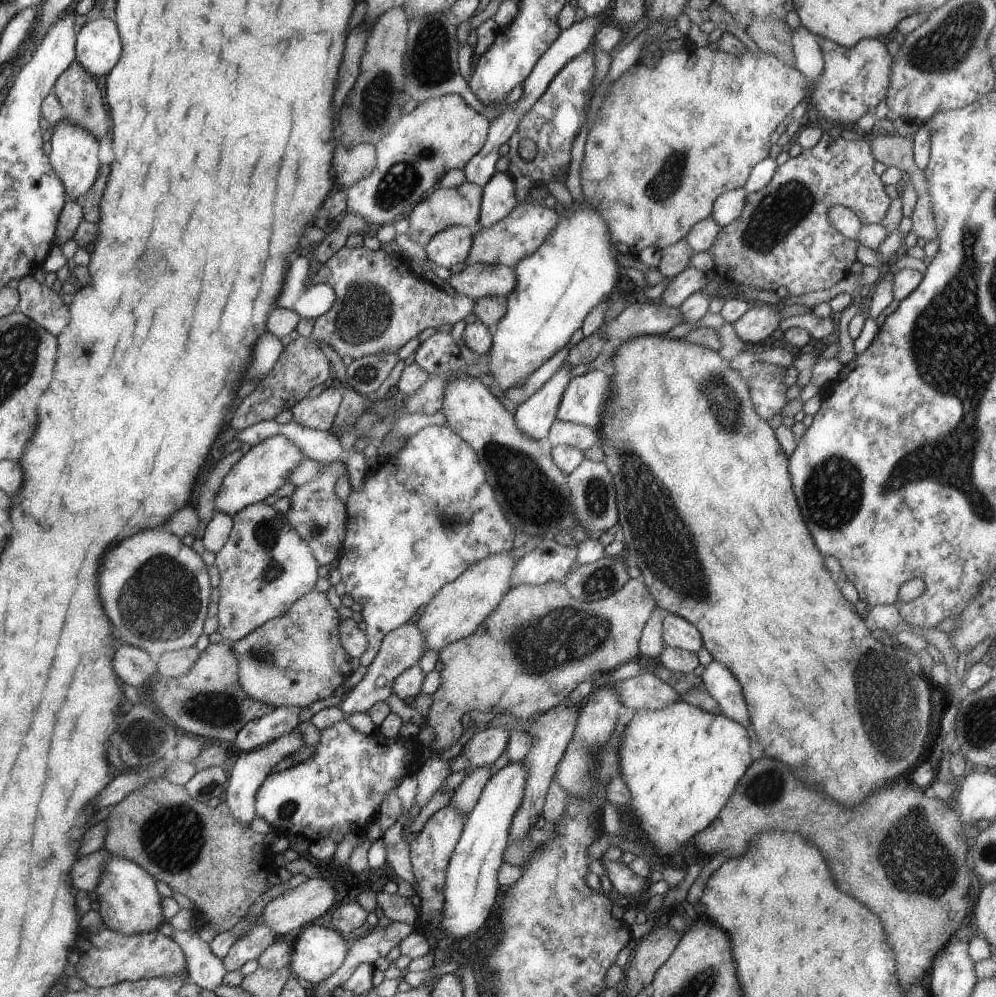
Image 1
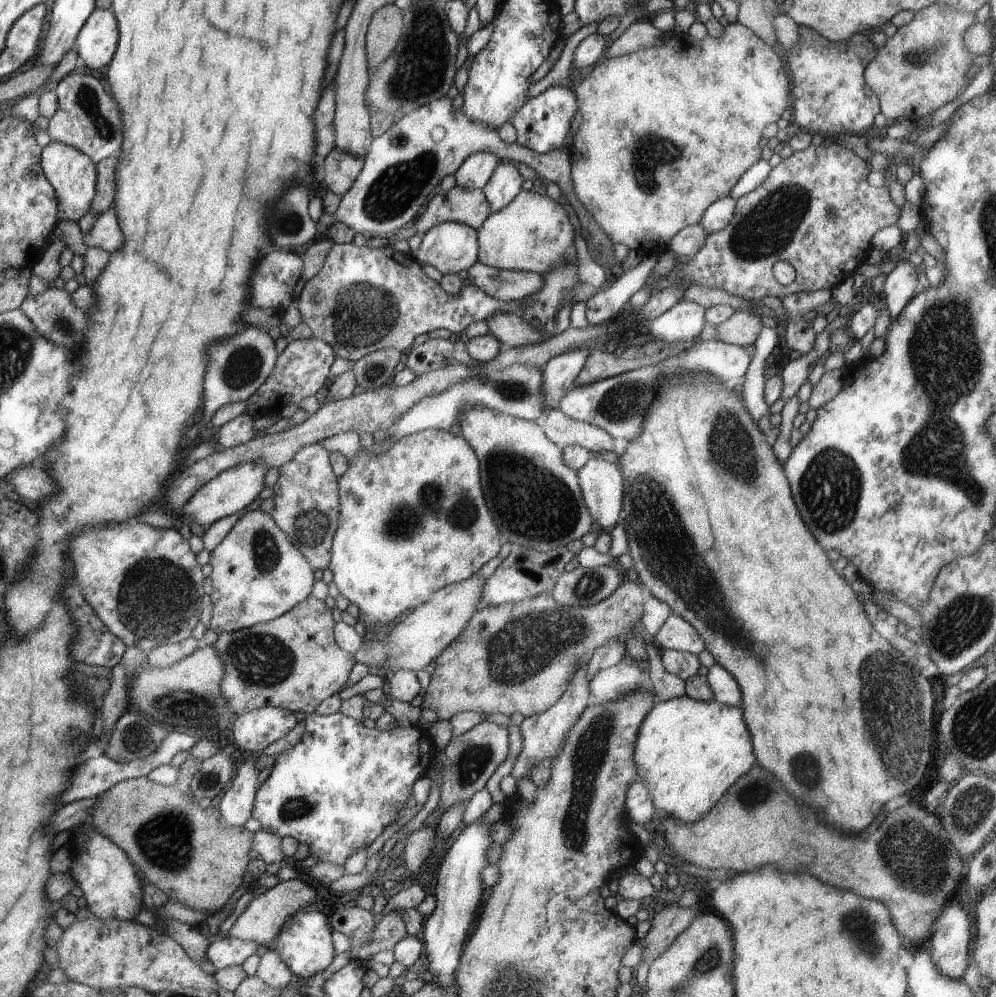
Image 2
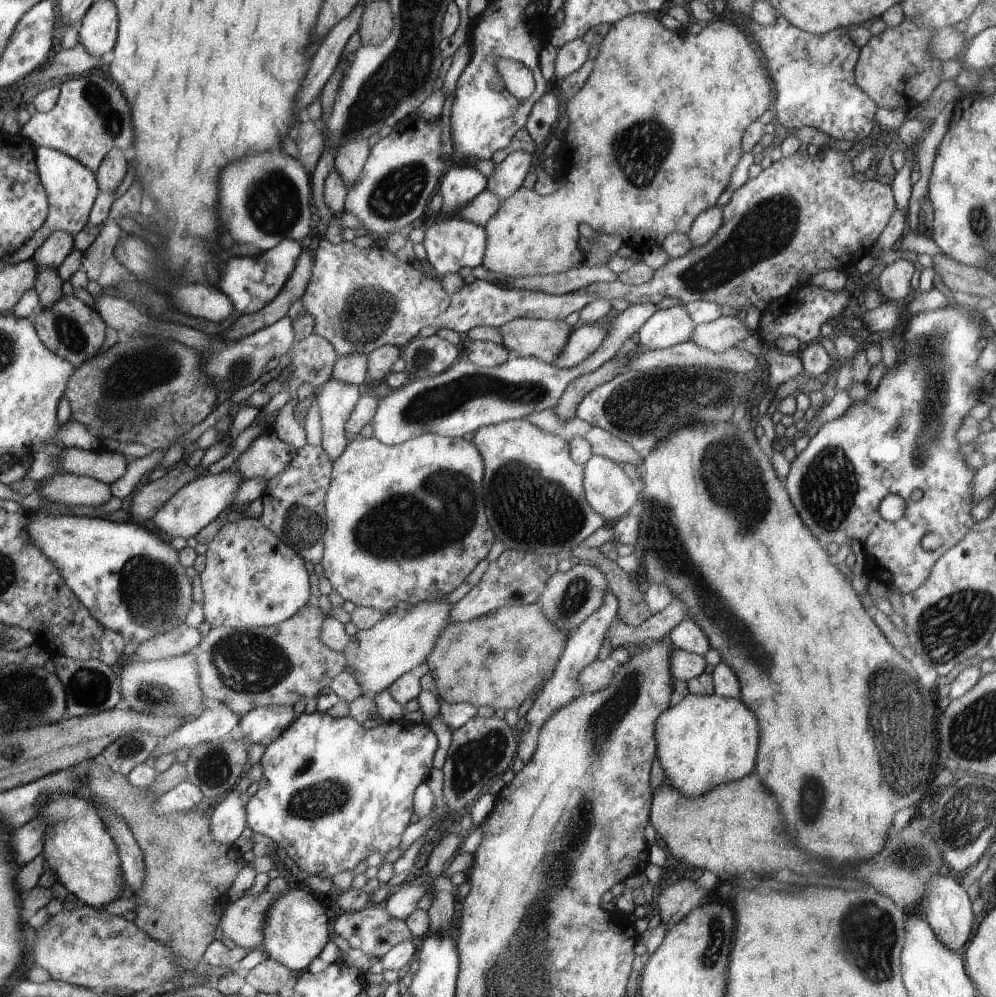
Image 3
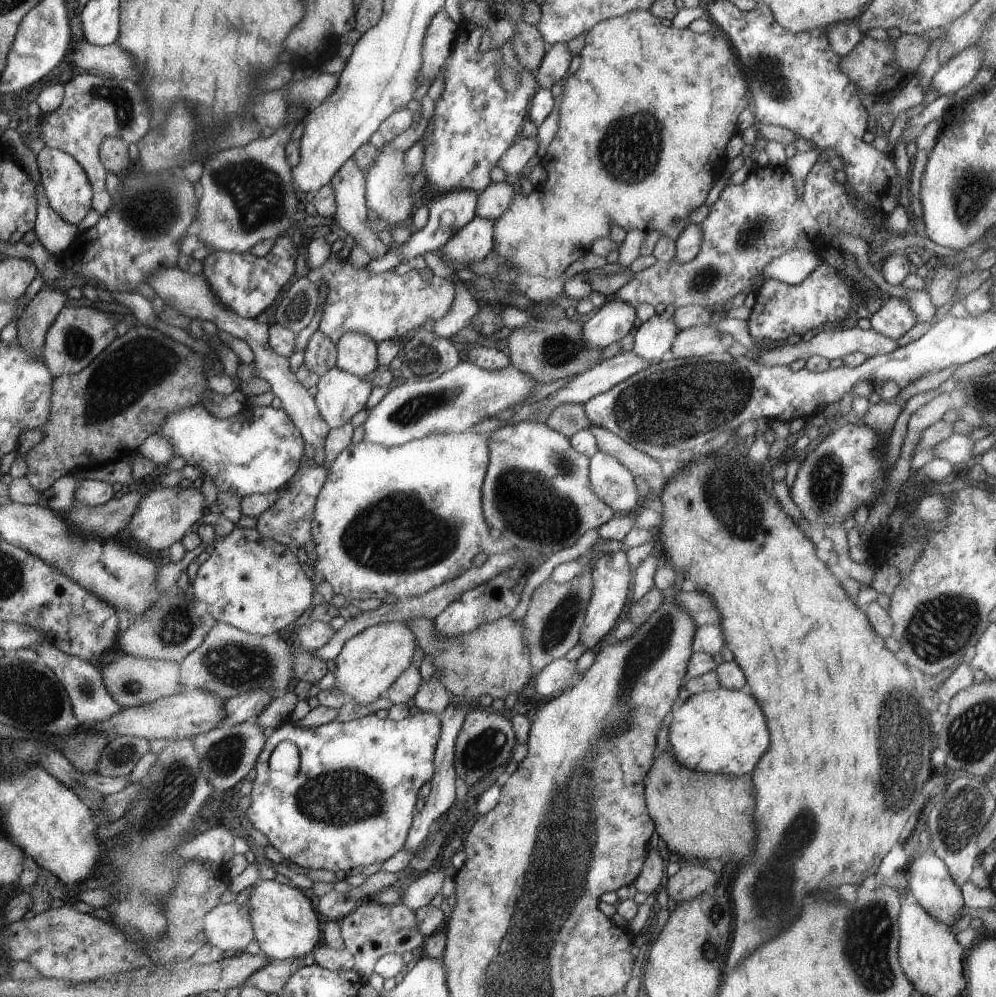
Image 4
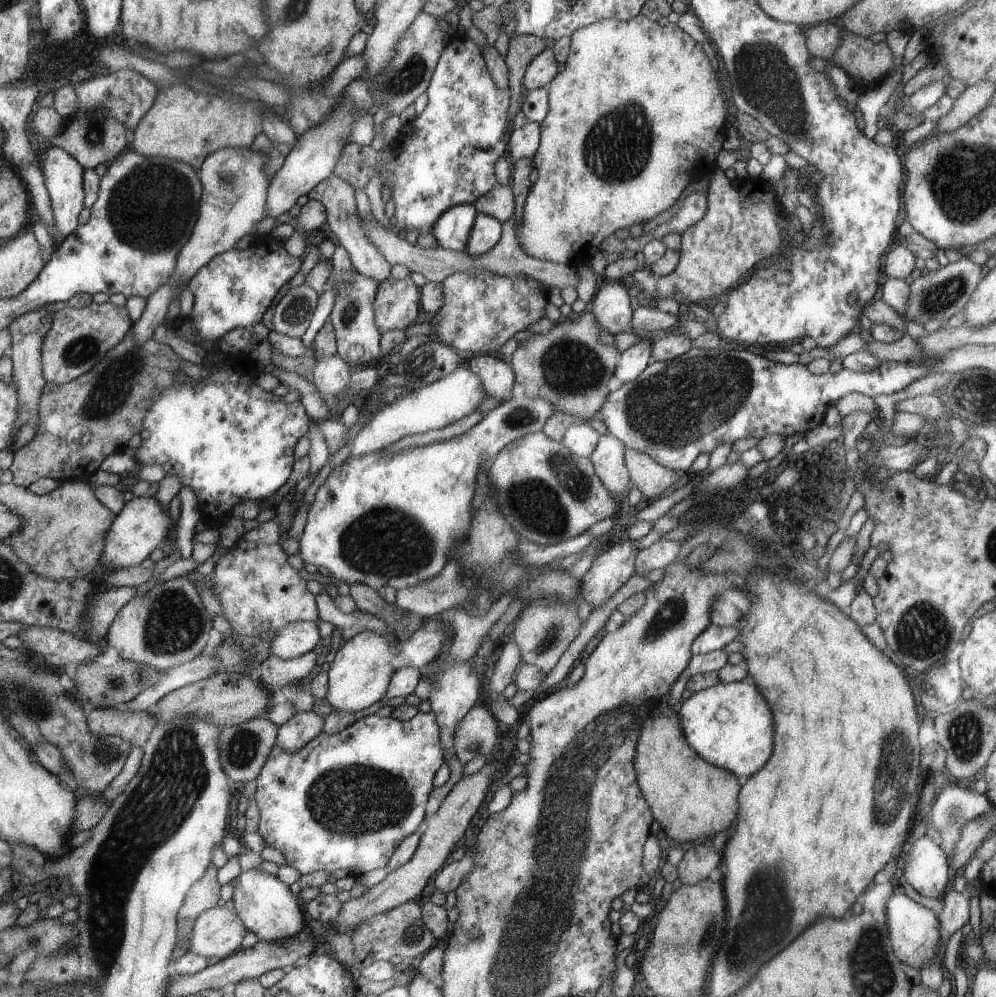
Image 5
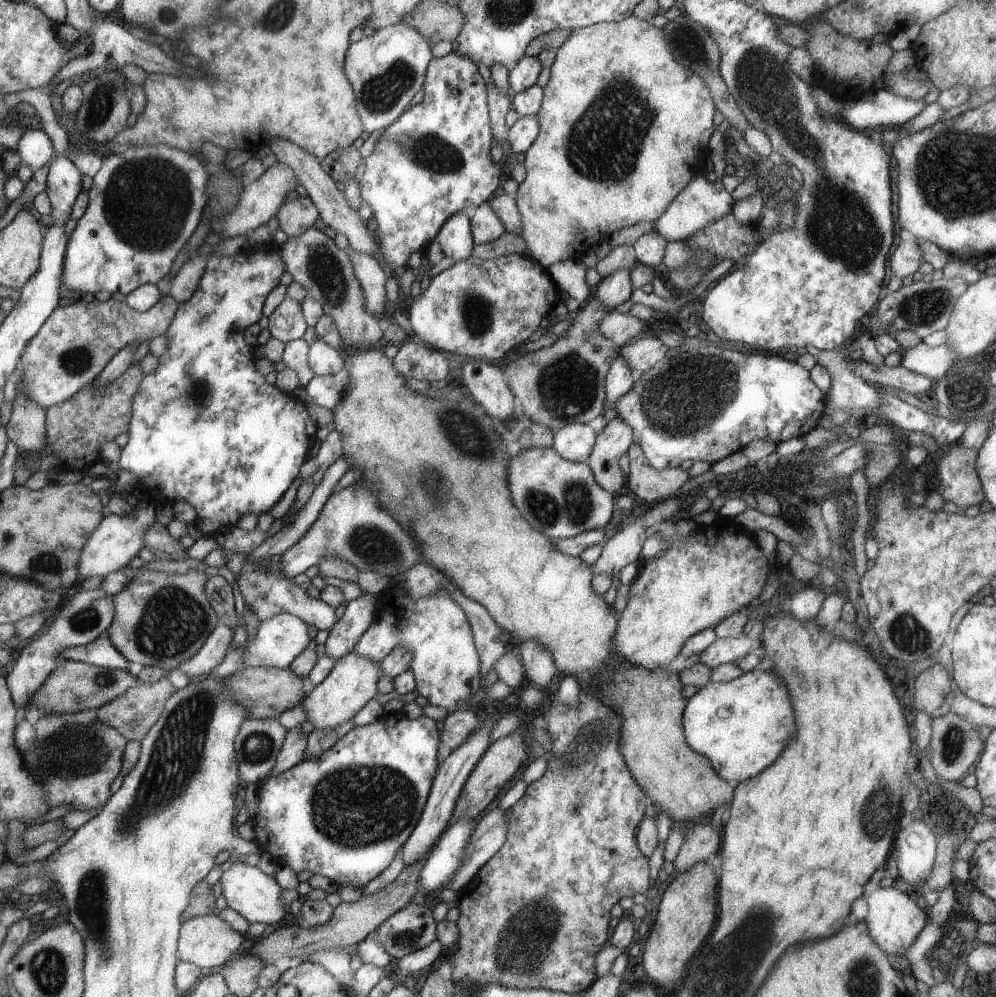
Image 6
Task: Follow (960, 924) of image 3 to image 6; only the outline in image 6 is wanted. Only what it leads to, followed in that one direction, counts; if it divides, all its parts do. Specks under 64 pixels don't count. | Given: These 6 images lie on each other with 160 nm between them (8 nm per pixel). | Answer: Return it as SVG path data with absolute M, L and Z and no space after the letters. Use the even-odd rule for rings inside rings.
M921 818L908 828L899 827L891 852L891 857L897 862L899 876L907 882L906 889L919 890L935 865L937 839Z

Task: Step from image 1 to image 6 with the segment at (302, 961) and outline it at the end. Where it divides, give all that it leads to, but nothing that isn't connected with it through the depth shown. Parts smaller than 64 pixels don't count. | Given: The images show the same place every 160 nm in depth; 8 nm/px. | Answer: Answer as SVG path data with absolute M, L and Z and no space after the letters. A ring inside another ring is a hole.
M238 861L222 873L220 884L223 888L222 896L227 900L227 906L241 913L251 923L262 922L270 928L284 918L283 888L278 886L274 875L266 876L262 870L258 870L258 867Z

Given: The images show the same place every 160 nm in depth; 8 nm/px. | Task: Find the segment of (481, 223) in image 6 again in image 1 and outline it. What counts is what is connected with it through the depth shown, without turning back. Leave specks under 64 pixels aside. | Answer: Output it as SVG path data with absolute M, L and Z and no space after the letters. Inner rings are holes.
M446 227L426 246L425 251L430 262L450 269L464 262L473 243L474 231L468 227Z

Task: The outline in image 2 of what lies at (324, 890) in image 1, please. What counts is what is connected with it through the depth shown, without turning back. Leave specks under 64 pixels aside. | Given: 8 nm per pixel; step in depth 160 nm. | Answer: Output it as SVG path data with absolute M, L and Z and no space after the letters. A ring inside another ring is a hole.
M301 879L281 881L275 887L266 890L264 894L254 899L240 914L232 928L229 936L243 941L254 941L262 946L263 950L272 948L281 930L289 923L289 920L302 909L314 906L316 890Z

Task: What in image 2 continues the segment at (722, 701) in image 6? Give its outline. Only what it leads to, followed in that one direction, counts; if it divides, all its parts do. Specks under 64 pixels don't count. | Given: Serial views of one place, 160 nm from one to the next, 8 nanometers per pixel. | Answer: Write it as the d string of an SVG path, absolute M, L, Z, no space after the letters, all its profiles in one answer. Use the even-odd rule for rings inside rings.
M688 695L655 704L650 709L650 712L646 714L645 719L640 725L633 754L633 763L637 768L636 781L642 781L646 785L646 788L648 788L652 804L657 810L656 816L659 816L660 818L666 818L666 816L668 816L674 820L685 823L695 823L702 817L706 817L710 812L710 809L714 808L714 805L724 796L724 794L726 794L726 791L730 786L732 786L743 774L746 774L756 762L757 760L753 753L751 736L748 732L748 727L744 720L741 707L723 705L715 700L710 703L705 703L704 701L697 701L696 699L690 698Z

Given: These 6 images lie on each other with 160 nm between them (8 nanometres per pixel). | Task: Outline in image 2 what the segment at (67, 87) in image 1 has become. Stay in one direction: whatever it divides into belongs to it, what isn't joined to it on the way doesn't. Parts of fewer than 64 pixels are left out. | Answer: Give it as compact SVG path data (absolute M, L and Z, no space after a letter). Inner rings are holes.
M68 73L56 89L58 110L46 130L52 141L69 144L87 154L96 164L106 157L120 154L123 124L117 104L102 82L90 74Z

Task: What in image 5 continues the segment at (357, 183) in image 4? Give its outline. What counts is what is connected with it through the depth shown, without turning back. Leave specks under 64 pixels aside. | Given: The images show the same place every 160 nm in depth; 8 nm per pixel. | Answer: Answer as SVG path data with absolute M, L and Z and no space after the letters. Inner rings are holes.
M332 174L320 182L308 193L310 199L321 200L327 210L327 222L338 242L347 250L353 270L365 277L378 279L379 284L390 276L390 263L380 249L369 239L367 230L359 217L357 209L357 192L355 188L341 176Z

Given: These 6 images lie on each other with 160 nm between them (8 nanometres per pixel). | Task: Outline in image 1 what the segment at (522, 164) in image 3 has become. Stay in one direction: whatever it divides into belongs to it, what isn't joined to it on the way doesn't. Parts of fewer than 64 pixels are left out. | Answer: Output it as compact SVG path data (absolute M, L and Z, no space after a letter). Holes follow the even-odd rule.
M497 171L483 187L485 194L482 198L480 218L473 231L500 222L518 203L513 178L507 171Z

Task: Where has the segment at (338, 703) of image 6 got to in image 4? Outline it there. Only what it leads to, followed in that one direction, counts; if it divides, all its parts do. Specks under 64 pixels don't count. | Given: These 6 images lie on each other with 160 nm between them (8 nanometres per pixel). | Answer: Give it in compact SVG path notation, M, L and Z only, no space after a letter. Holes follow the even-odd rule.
M388 621L372 625L344 643L335 658L337 678L336 688L342 689L359 703L370 704L384 696L394 681L412 665L412 656L417 643L417 635L412 632L408 621Z

